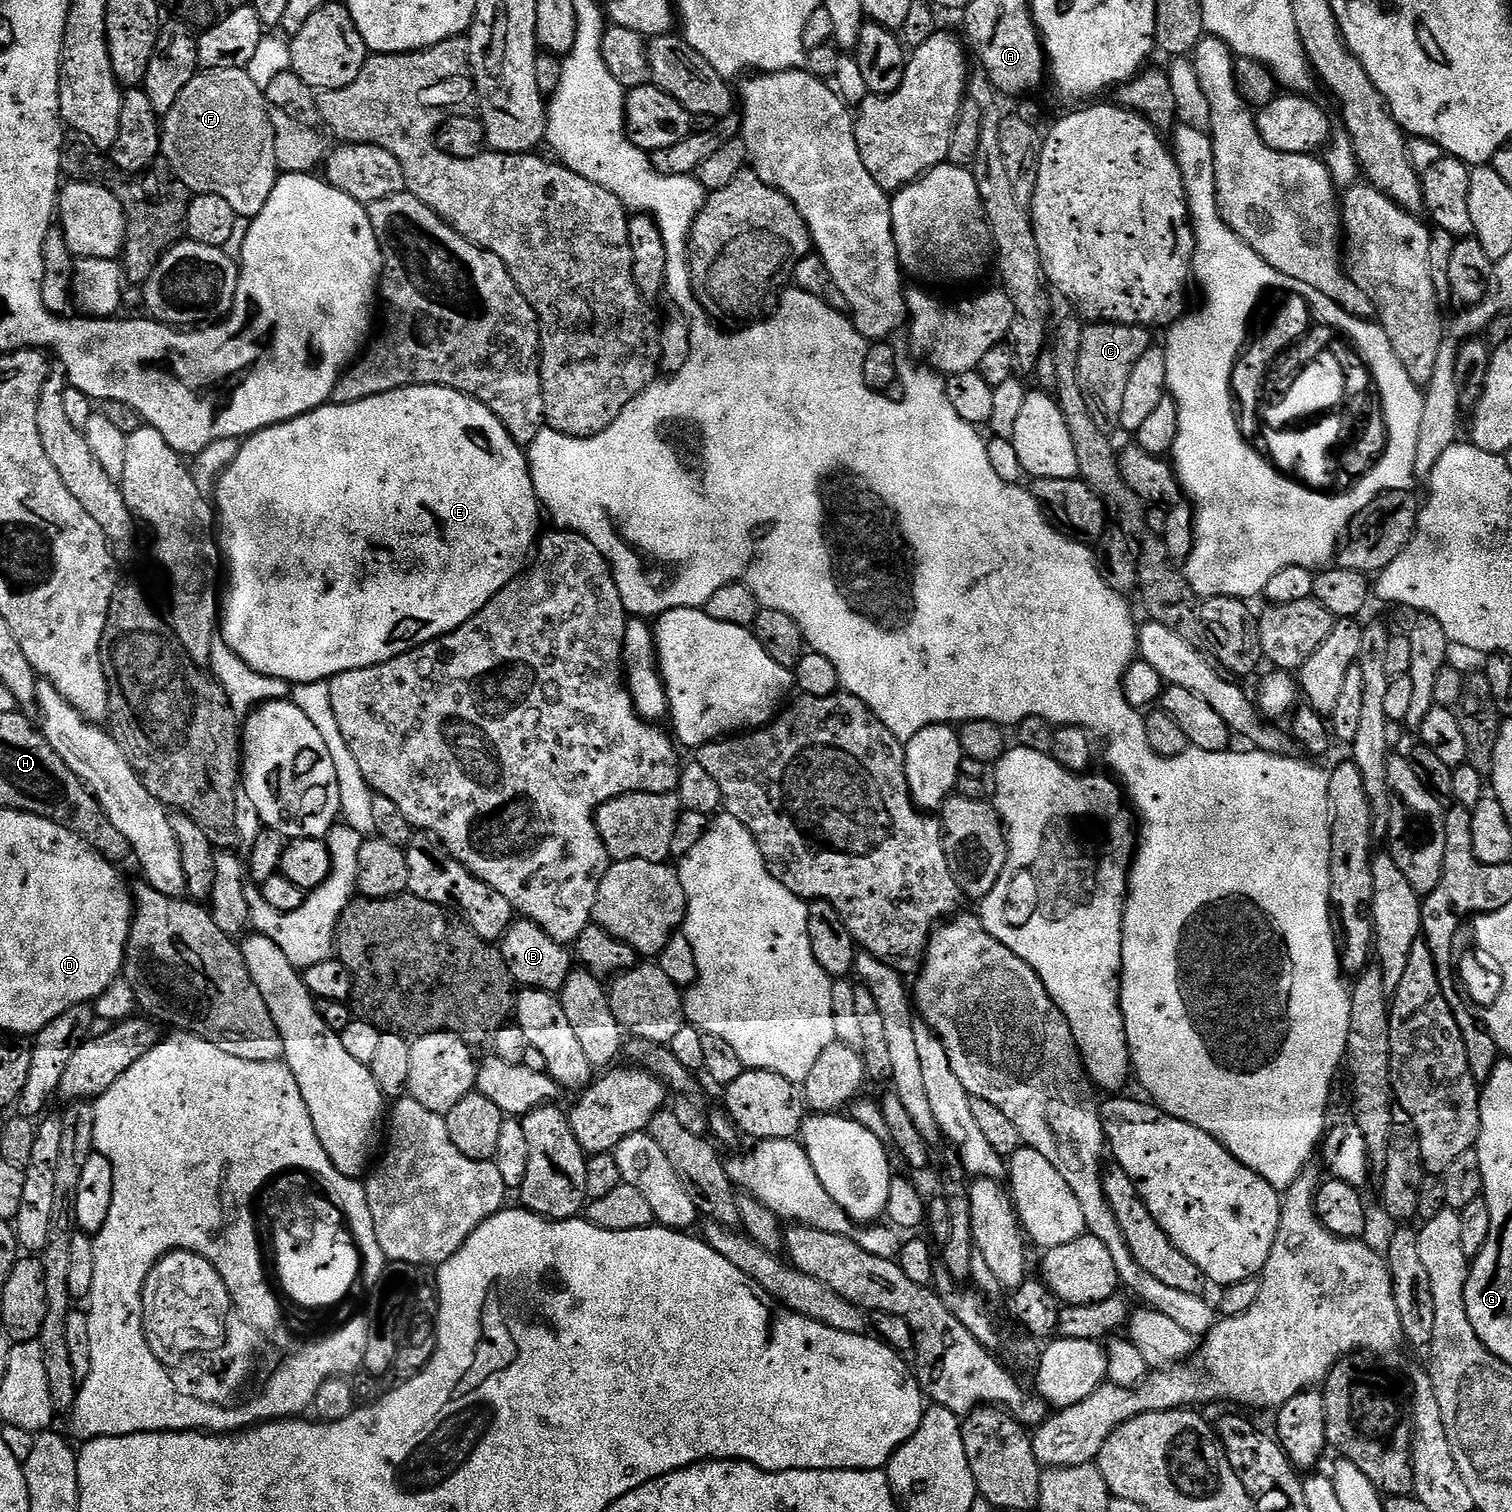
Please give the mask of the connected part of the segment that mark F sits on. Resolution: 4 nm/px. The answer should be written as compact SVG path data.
M209 68L196 76L178 94L178 102L163 113L160 129L160 150L168 159L170 171L192 194L214 194L226 198L237 217L254 218L266 206L278 179L274 158L274 126L270 122L266 92L250 80L242 68Z

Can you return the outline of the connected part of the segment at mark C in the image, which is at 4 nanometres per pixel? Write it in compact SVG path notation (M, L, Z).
M1092 322L1084 329L1081 354L1078 358L1078 382L1094 422L1104 433L1117 431L1126 382L1130 382L1130 370L1134 370L1138 358L1142 358L1142 354L1146 354L1150 347L1148 336L1149 329L1130 324Z

